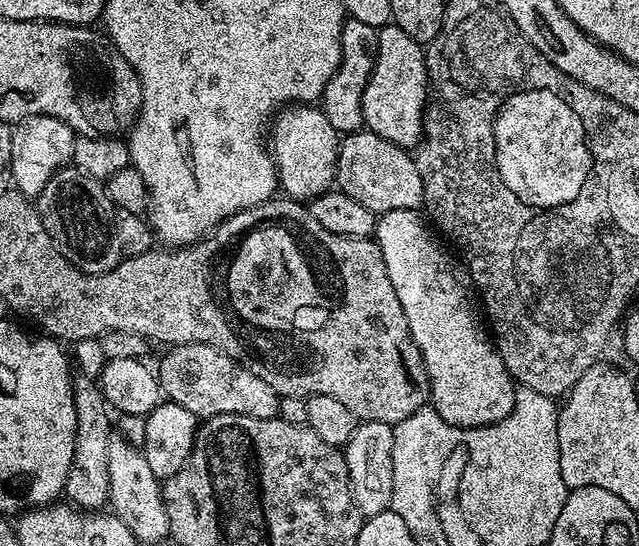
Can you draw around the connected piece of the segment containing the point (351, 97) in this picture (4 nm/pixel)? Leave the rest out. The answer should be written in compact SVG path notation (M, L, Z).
M350 17L346 18L345 24L341 26L339 69L335 69L331 81L327 81L319 100L319 106L327 117L327 121L331 121L331 125L342 136L347 136L352 131L359 131L365 127L363 91L367 89L367 81L371 81L373 63L377 59L377 33L378 28Z

